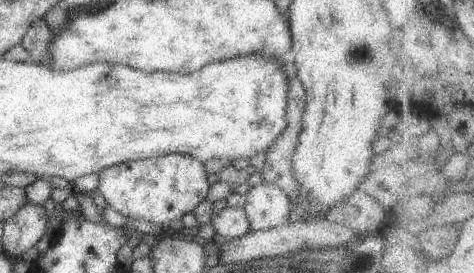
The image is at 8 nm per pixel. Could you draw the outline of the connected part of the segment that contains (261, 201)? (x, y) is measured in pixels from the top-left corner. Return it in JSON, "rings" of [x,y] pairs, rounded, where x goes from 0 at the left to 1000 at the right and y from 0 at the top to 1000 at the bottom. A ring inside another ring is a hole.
{"rings":[[[553,667],[519,714],[517,758],[527,846],[570,839],[605,813],[616,736],[578,674]]]}

